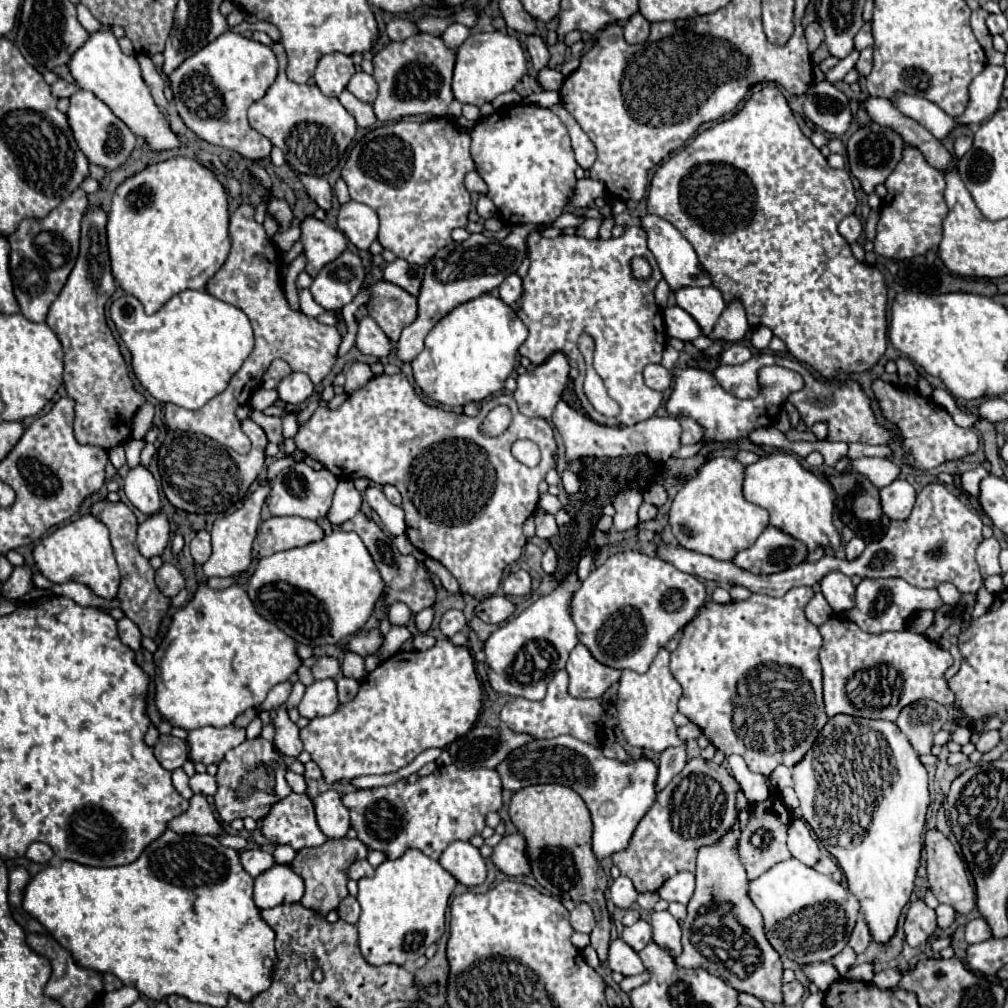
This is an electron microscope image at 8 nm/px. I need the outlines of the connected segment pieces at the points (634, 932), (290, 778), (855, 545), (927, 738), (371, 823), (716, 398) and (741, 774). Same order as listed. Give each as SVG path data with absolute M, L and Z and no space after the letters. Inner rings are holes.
M639 919L635 925L631 927L625 927L623 933L621 933L623 941L635 949L635 951L641 951L649 941L651 941L651 925L643 919Z
M287 771L287 783L289 787L295 791L295 793L303 793L307 787L305 787L305 779L293 771Z
M853 537L847 545L845 545L845 559L853 561L855 557L859 557L865 549L865 541L861 537Z
M919 699L907 705L899 717L897 727L907 735L909 743L919 755L931 753L933 735L945 725L947 709L931 699Z
M447 765L447 767L439 767L435 773L427 775L427 777L421 777L421 791L419 791L419 785L417 783L407 783L405 779L389 785L389 787L377 787L377 789L359 789L359 791L353 791L353 793L347 793L343 795L343 805L351 811L351 827L357 831L357 837L369 847L369 849L377 849L377 851L383 851L387 855L387 859L399 859L407 849L419 849L421 853L425 853L427 857L431 859L437 859L445 847L451 843L451 841L469 841L473 835L481 835L483 827L485 827L485 815L489 811L499 811L503 801L501 801L501 781L499 781L499 775L497 771L493 769L457 769L455 765Z
M673 367L673 389L671 389L671 397L665 405L667 413L671 417L689 417L693 421L697 421L705 433L703 433L703 441L737 441L741 437L747 437L753 429L759 427L767 427L773 425L777 421L777 415L781 411L781 405L785 403L785 399L803 389L803 377L791 369L785 367L763 367L759 371L759 395L755 399L739 399L735 395L731 395L729 391L725 391L713 377L713 373L703 371L703 369L693 369L693 367Z
M731 755L727 757L727 763L733 771L733 777L735 781L741 785L743 793L747 795L749 803L755 805L759 803L761 799L767 799L771 793L773 793L773 787L769 783L769 779L765 775L757 775L757 773L751 773L745 765L745 761L739 757L739 755Z

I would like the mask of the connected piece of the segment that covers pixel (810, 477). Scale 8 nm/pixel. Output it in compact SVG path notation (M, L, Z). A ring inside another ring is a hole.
M773 451L747 465L743 479L743 495L749 503L767 509L771 515L771 525L803 541L809 551L813 551L817 545L831 549L839 547L839 533L833 527L833 489L809 469L805 469L793 455Z

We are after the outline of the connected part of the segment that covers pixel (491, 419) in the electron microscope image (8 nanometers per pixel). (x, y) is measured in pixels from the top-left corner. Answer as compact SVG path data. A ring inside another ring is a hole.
M495 407L489 415L487 415L487 419L485 419L485 423L483 423L483 431L487 433L487 435L499 435L499 433L503 433L505 429L507 429L507 425L511 423L511 413L509 413L509 409L507 407Z

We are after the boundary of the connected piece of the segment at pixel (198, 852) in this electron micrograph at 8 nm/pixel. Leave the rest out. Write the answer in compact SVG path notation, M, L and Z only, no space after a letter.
M167 829L161 837L149 843L137 861L121 867L89 867L75 861L61 861L57 867L49 865L41 869L29 883L23 893L23 909L33 915L69 953L75 957L77 965L85 969L93 969L99 973L113 973L117 975L123 985L135 987L141 995L147 995L153 1001L163 1001L169 995L181 995L195 1003L205 1003L211 1007L225 1007L229 997L237 997L241 1001L251 1001L255 995L265 991L271 985L271 967L275 959L275 933L273 929L261 919L259 909L253 903L253 877L245 873L239 863L239 853L235 849L223 847L211 835L179 835Z

